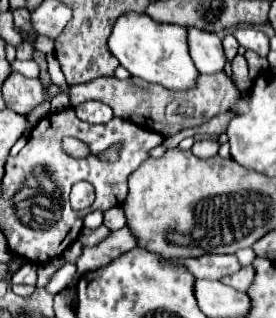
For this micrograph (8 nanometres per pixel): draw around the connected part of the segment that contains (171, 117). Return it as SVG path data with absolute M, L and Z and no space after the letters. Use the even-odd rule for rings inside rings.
M216 73L216 75L200 75L196 89L188 89L188 91L180 91L180 93L160 89L160 85L148 85L146 81L140 81L136 77L130 77L126 81L120 81L116 77L98 77L90 83L72 85L70 97L72 97L72 103L84 103L88 99L98 99L112 107L114 117L142 125L144 129L160 133L162 137L172 137L186 127L198 127L198 125L210 121L212 117L230 111L238 103L240 93L238 93L236 85L226 77L226 73Z

